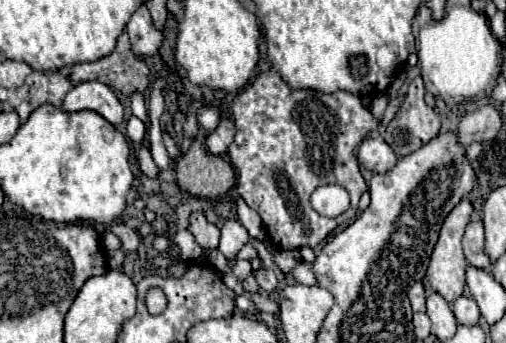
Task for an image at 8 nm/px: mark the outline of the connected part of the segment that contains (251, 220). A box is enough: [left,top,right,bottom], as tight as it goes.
[236,198,264,240]

